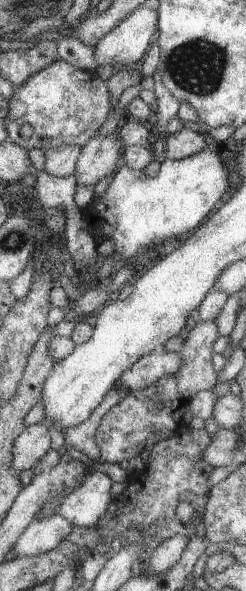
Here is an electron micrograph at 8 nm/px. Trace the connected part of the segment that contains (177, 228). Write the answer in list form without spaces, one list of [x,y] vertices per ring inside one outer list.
[[[204,148],[200,153],[180,160],[165,158],[154,177],[146,176],[143,171],[121,164],[106,193],[81,209],[91,236],[96,241],[100,237],[112,238],[116,253],[124,262],[160,240],[176,240],[176,236],[200,226],[230,190],[228,170],[214,148]]]

